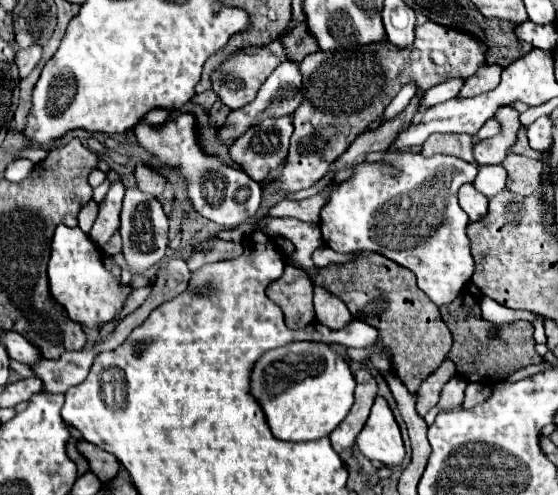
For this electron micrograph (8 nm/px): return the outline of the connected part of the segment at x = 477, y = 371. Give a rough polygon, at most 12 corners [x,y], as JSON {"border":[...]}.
{"border":[[464,288],[440,308],[448,358],[494,386],[542,358],[534,324],[494,324]]}

